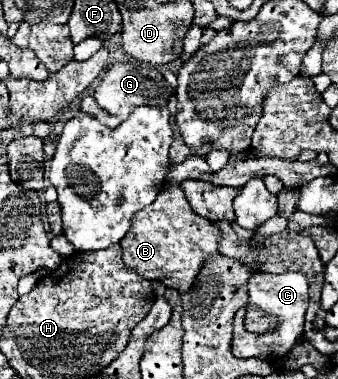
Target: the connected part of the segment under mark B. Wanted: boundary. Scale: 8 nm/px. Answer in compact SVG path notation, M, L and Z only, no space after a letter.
M166 186L160 196L144 208L144 212L138 212L132 218L132 228L120 246L122 260L128 270L134 270L146 280L160 280L164 286L184 294L190 290L204 260L218 252L218 242L220 232L210 220L204 220L192 212L182 188Z

